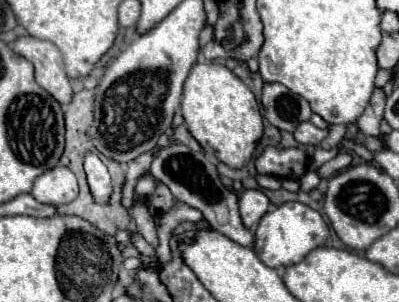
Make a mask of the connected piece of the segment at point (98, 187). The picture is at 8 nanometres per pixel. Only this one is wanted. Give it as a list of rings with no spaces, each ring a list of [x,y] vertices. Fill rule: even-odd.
[[[90,153],[84,157],[84,169],[88,175],[88,185],[96,201],[104,201],[110,195],[110,173],[106,165],[98,159],[96,153]]]

